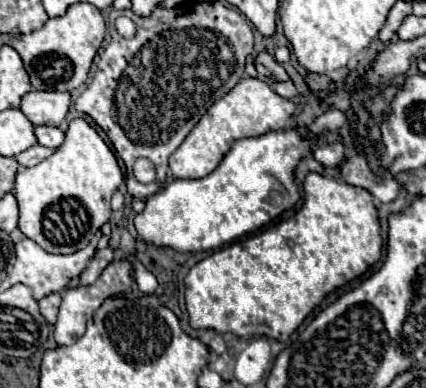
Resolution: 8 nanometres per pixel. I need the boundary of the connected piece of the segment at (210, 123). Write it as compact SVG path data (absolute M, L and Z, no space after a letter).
M247 76L207 110L183 144L169 156L169 168L175 178L203 178L219 166L237 138L261 136L269 130L283 130L293 112L295 104L291 100L275 94L267 82Z

